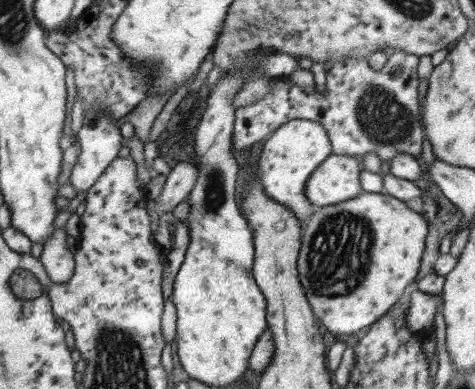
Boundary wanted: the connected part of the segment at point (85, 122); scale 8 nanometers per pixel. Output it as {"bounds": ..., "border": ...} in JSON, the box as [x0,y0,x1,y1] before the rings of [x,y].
{"bounds":[71,107,123,192],"border":[[[89,107],[84,108],[84,117],[82,119],[82,127],[76,133],[78,142],[80,143],[80,154],[75,168],[73,168],[73,176],[71,181],[73,185],[79,189],[79,192],[88,190],[98,182],[103,172],[114,163],[119,156],[121,148],[123,148],[122,128],[117,126],[117,117],[109,113],[107,108]]]}

